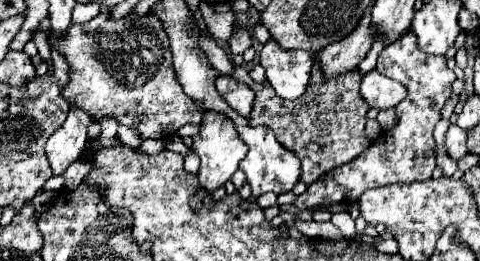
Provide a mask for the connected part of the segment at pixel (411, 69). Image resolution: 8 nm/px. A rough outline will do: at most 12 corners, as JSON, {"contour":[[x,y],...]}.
{"contour":[[412,32],[376,70],[402,82],[398,124],[296,206],[356,202],[366,190],[432,178],[454,72]]}

